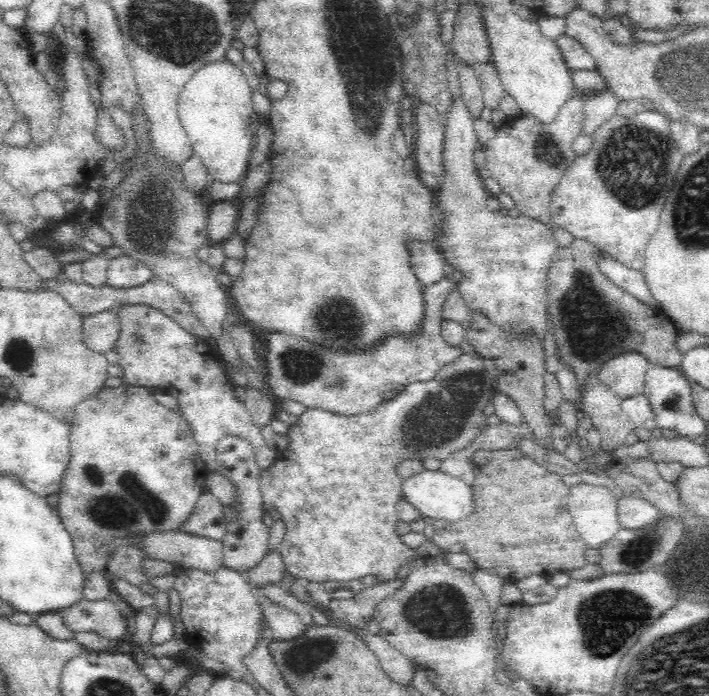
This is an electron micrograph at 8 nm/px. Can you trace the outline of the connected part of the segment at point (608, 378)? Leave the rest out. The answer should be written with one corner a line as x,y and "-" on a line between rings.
636,350
616,352
598,368
598,380
610,392
628,400
632,396
644,394
646,372
652,368
648,358

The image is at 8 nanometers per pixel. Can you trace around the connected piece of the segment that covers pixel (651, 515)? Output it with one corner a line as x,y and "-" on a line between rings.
622,494
616,500
616,508
618,508
618,522
622,528
640,528
648,522
656,522
660,514
658,506
654,506
646,498
630,494

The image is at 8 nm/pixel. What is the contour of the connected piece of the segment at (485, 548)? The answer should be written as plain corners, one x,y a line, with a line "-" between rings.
520,450
494,452
486,466
476,468
470,494
474,512
450,524
438,524
432,536
434,544
462,544
464,554
468,554
482,572
512,584
530,576
550,578
558,572
572,574
590,564
586,556
590,548
570,514
570,486
562,476
552,474

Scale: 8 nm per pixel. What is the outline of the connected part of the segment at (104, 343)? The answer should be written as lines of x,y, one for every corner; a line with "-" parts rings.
106,310
94,316
84,318
84,336
86,344
96,350
104,352
114,348
124,332
124,326
120,322
120,312
118,310

